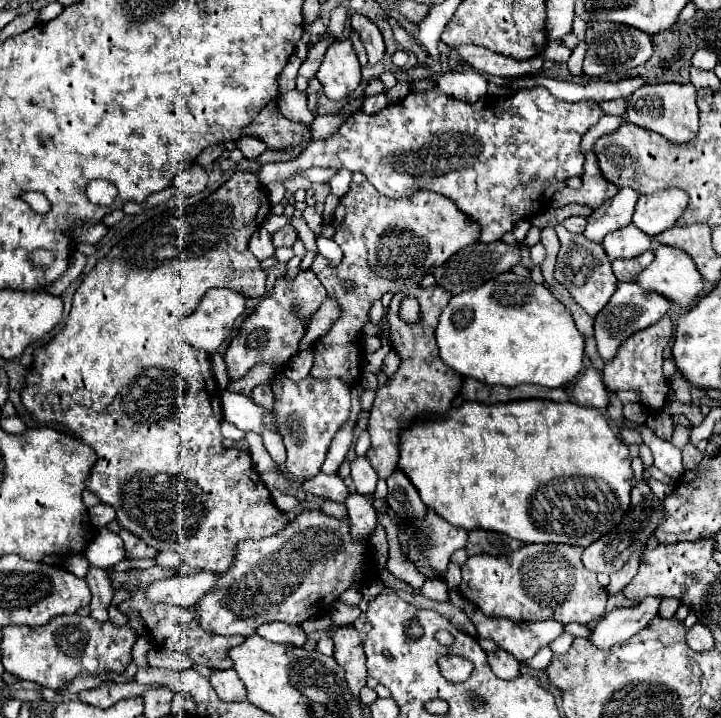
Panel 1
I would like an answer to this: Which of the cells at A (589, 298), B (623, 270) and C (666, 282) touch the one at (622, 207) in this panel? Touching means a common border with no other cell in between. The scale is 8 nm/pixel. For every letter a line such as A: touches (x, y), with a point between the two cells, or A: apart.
A: touches (590, 240)
B: apart
C: apart

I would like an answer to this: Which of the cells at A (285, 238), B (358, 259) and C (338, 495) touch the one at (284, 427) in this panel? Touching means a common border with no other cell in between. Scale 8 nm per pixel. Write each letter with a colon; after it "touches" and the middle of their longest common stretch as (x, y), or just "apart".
A: apart
B: touches (331, 376)
C: touches (310, 478)

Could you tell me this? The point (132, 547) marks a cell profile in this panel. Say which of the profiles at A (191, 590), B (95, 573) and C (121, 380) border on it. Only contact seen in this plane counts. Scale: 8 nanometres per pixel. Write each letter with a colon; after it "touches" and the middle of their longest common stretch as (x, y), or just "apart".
A: apart
B: apart
C: touches (140, 539)

